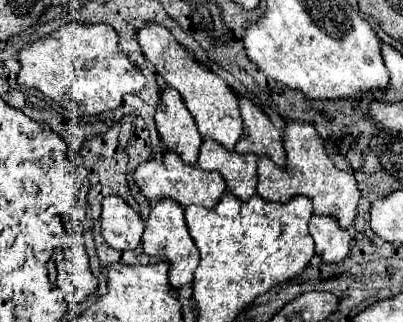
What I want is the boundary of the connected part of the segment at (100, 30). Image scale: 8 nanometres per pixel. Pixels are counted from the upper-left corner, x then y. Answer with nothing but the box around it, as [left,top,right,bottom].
[19,24,145,114]

